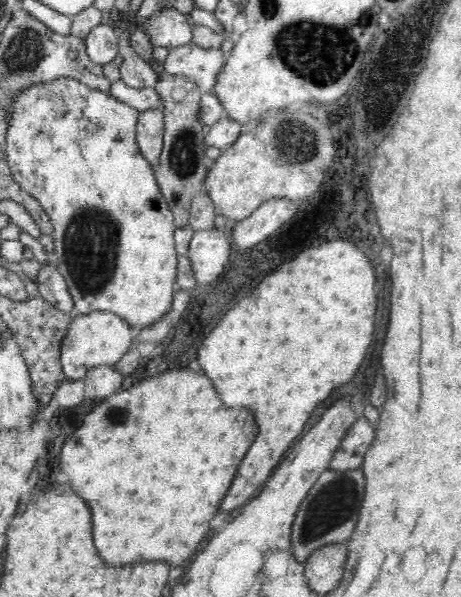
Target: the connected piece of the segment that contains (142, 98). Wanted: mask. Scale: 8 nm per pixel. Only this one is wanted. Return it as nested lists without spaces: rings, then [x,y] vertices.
[[[120,79],[111,83],[107,91],[117,100],[129,103],[133,108],[139,110],[140,113],[145,112],[145,110],[163,109],[163,95],[153,85],[139,89],[126,85]]]

